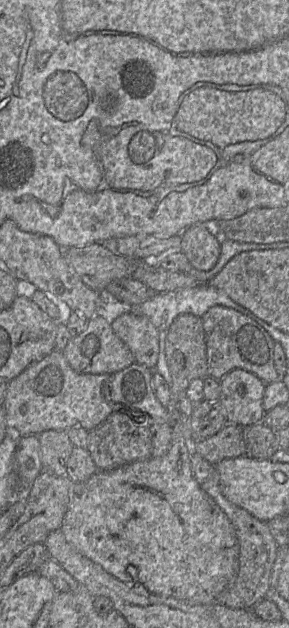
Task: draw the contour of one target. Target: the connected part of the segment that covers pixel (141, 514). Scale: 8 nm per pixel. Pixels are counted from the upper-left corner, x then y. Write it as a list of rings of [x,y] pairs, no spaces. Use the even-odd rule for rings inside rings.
[[[181,314],[172,322],[165,341],[166,362],[172,377],[170,386],[170,400],[166,407],[171,414],[170,425],[172,427],[173,438],[172,444],[168,452],[156,458],[136,461],[126,464],[111,471],[98,471],[87,481],[74,483],[71,488],[71,497],[68,509],[65,513],[60,530],[63,532],[67,542],[71,544],[79,553],[89,558],[93,562],[99,564],[106,572],[113,575],[122,582],[134,585],[134,587],[146,590],[152,594],[162,597],[172,597],[193,604],[219,604],[217,598],[226,589],[226,587],[235,578],[239,568],[239,542],[236,531],[231,521],[217,503],[200,487],[196,481],[191,468],[191,452],[190,443],[190,417],[182,415],[179,411],[179,402],[186,396],[186,391],[190,383],[194,379],[204,379],[208,375],[206,338],[201,317],[192,314]]]

